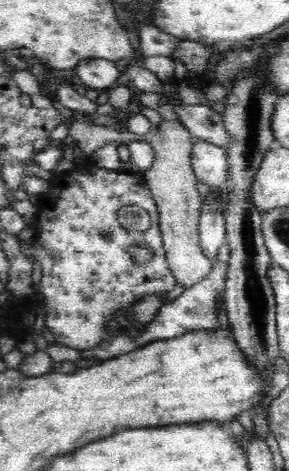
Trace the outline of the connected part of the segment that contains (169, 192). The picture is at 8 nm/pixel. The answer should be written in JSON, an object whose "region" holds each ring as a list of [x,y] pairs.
{"region":[[[162,122],[160,128],[150,129],[141,136],[155,151],[155,162],[142,175],[157,205],[164,258],[171,269],[173,283],[180,283],[185,289],[204,280],[214,266],[199,243],[198,225],[203,202],[197,188],[200,182],[195,178],[191,164],[194,136],[190,133],[178,122]]]}

